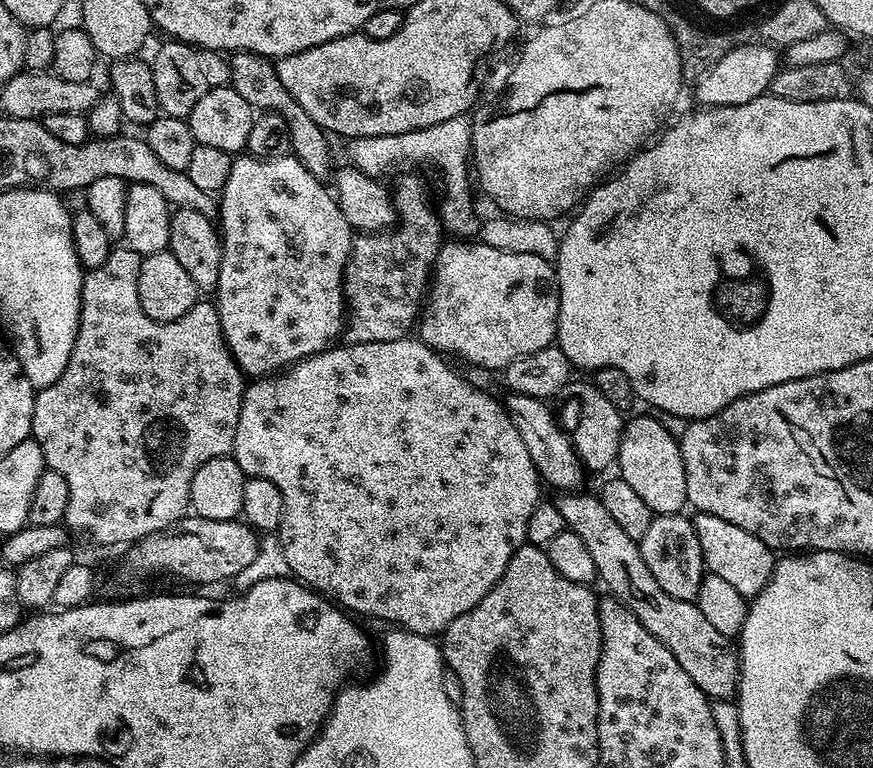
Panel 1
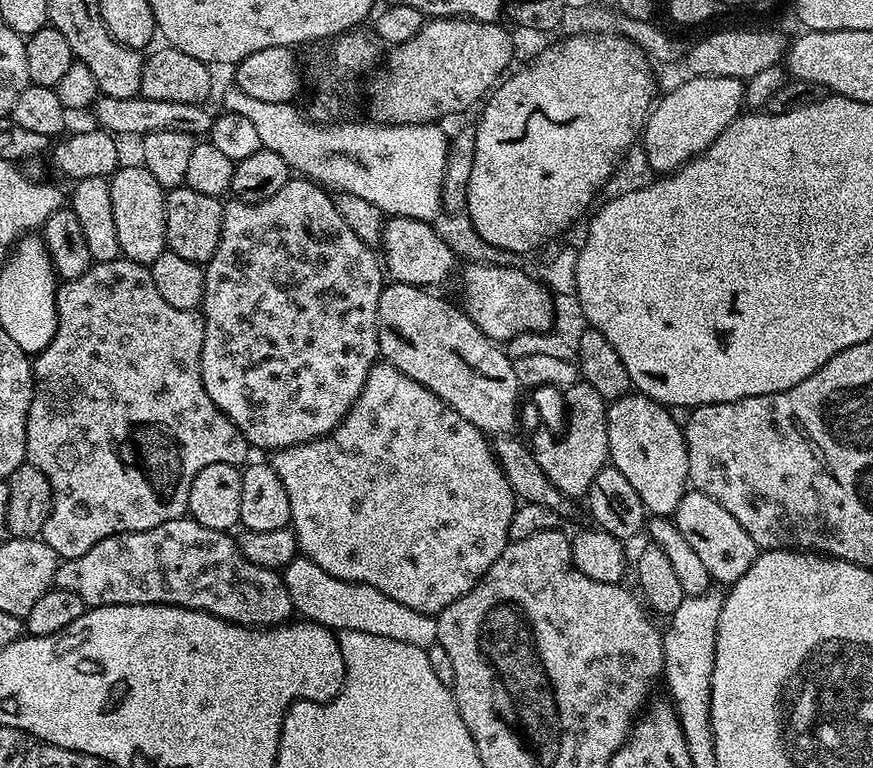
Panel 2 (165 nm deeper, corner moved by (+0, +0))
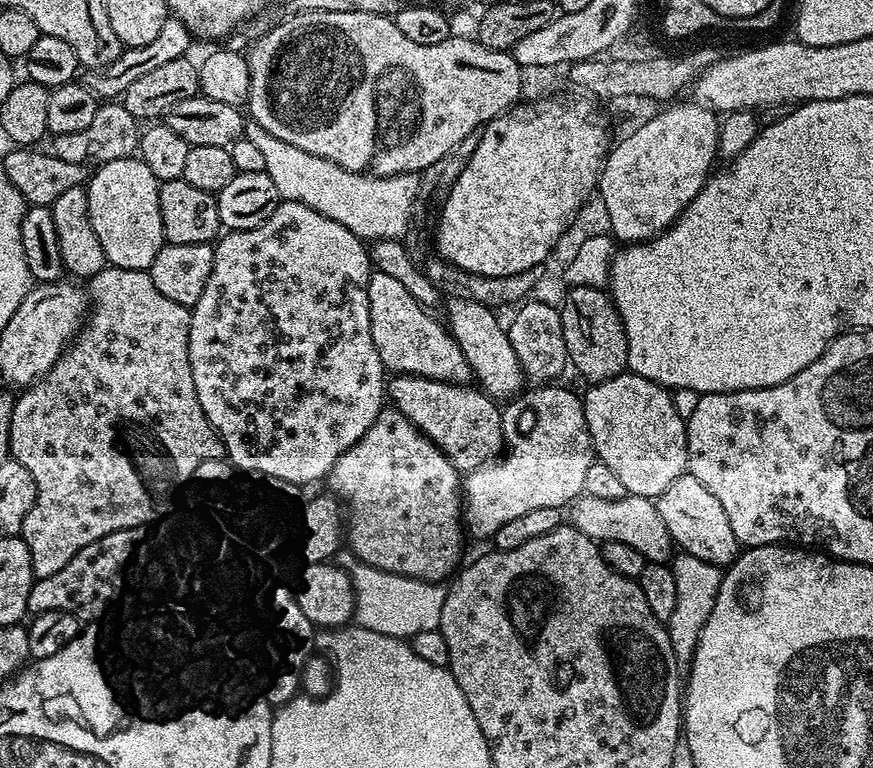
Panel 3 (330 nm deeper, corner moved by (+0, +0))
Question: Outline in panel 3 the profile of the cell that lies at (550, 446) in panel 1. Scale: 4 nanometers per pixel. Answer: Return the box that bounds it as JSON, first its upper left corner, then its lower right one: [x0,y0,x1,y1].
[368,271,473,384]

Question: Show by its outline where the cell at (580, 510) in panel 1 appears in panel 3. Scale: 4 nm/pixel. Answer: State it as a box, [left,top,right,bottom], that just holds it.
[386,374,505,474]

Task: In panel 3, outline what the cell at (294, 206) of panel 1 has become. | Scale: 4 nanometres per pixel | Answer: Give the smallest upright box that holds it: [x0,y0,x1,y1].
[188,200,386,486]

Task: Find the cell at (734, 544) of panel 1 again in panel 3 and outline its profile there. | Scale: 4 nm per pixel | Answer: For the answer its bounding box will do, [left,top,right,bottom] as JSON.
[655,474,742,566]

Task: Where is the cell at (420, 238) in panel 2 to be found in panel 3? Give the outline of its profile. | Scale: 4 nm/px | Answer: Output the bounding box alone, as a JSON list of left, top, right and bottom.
[446,295,526,398]

